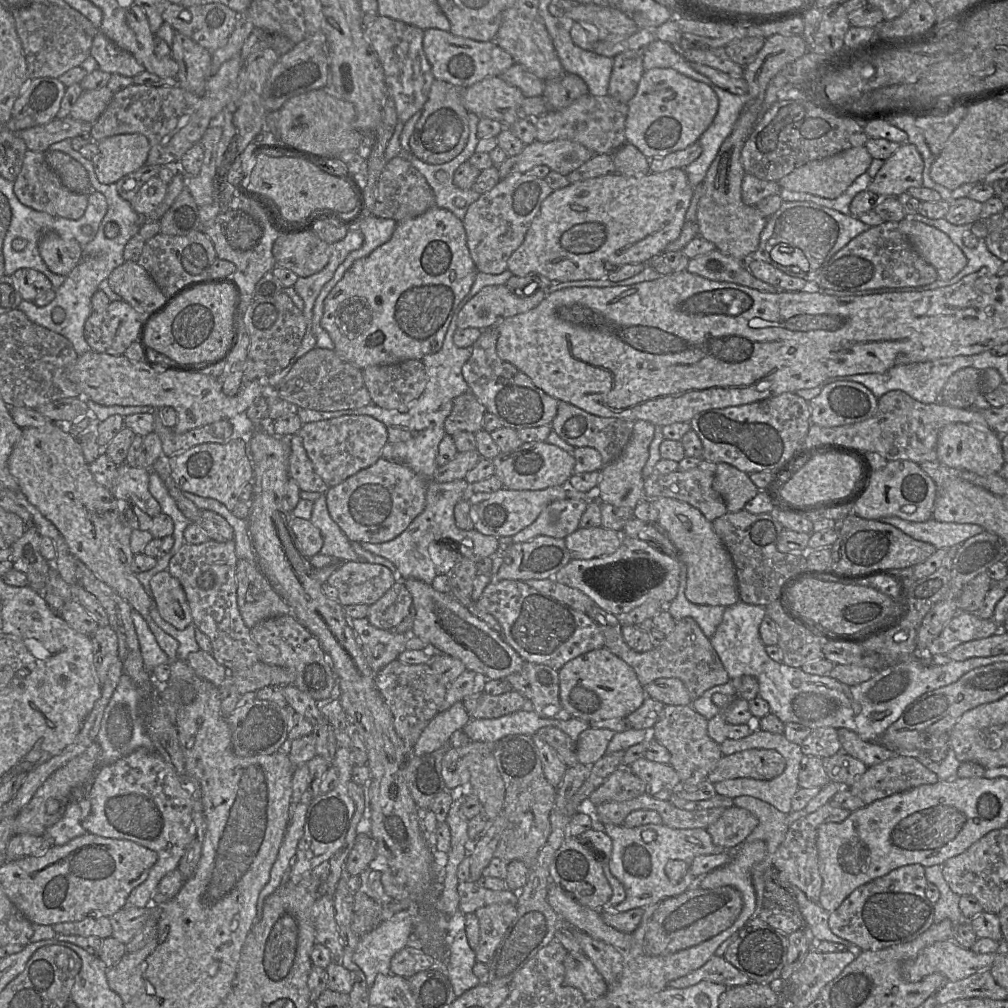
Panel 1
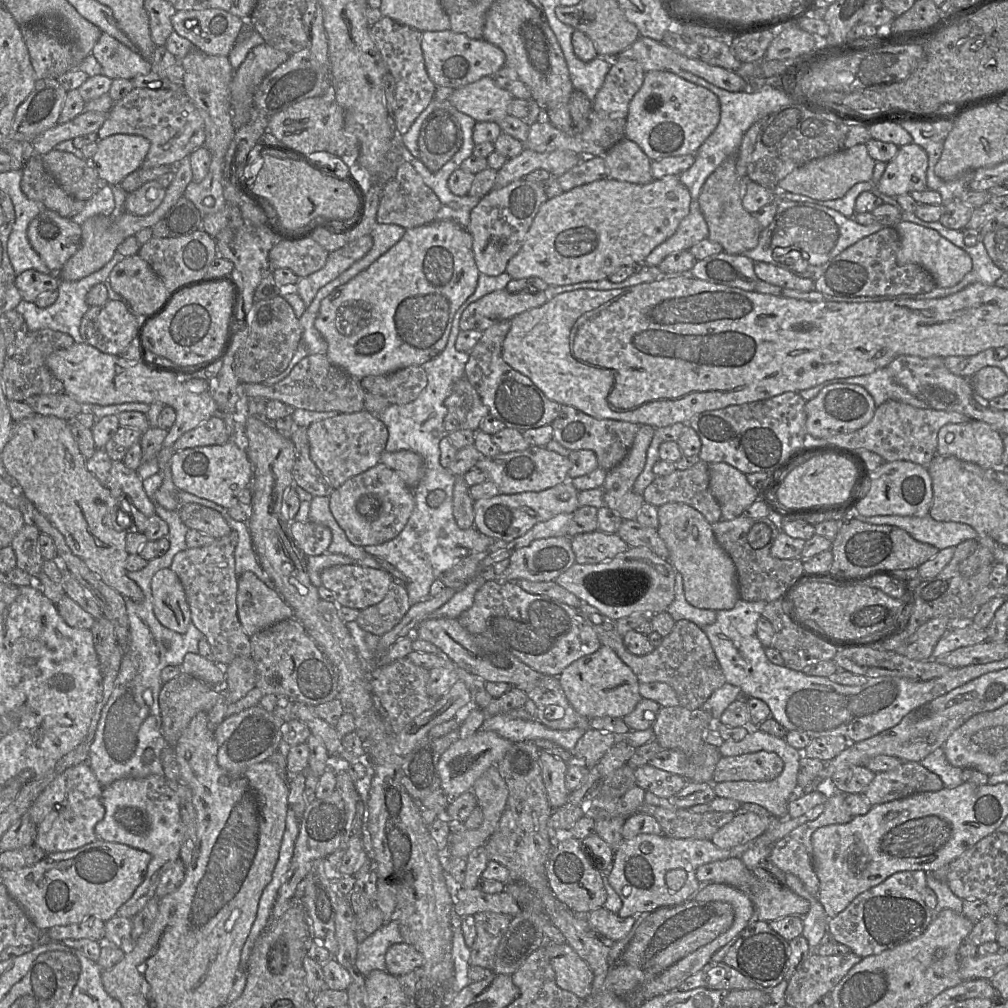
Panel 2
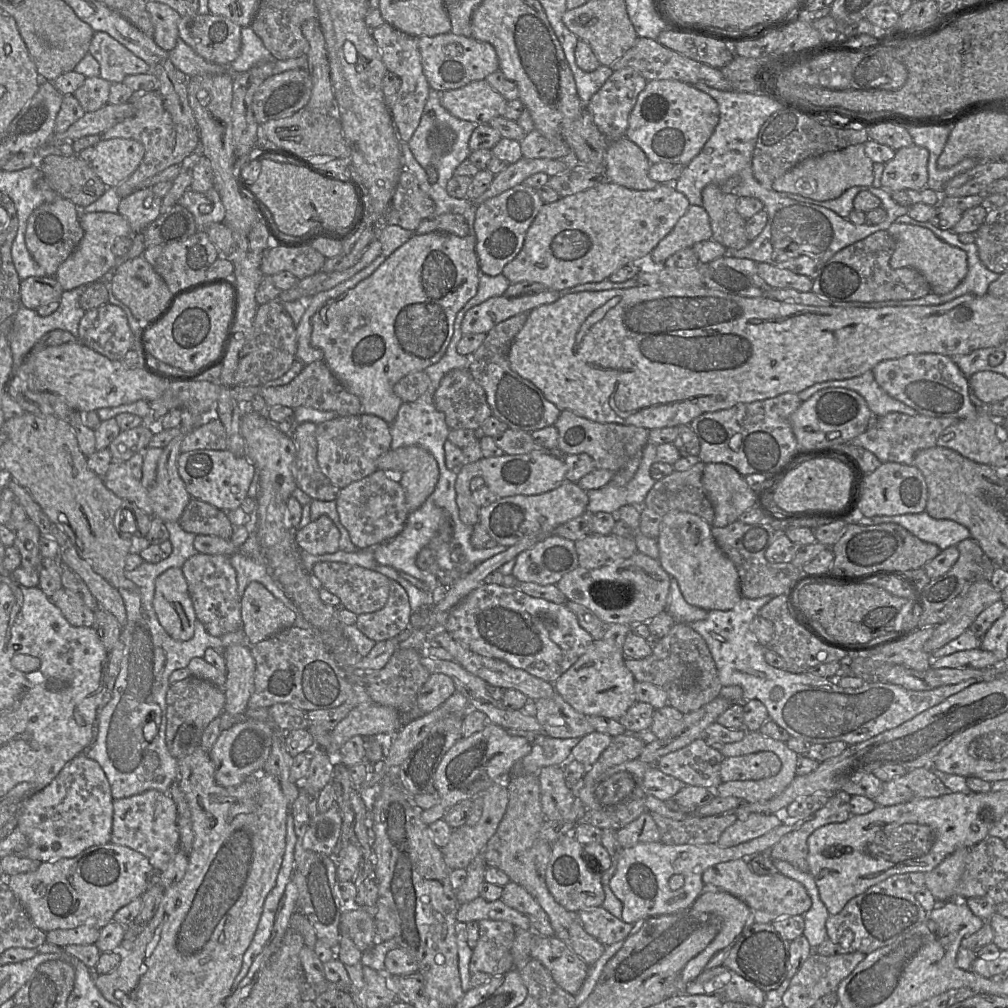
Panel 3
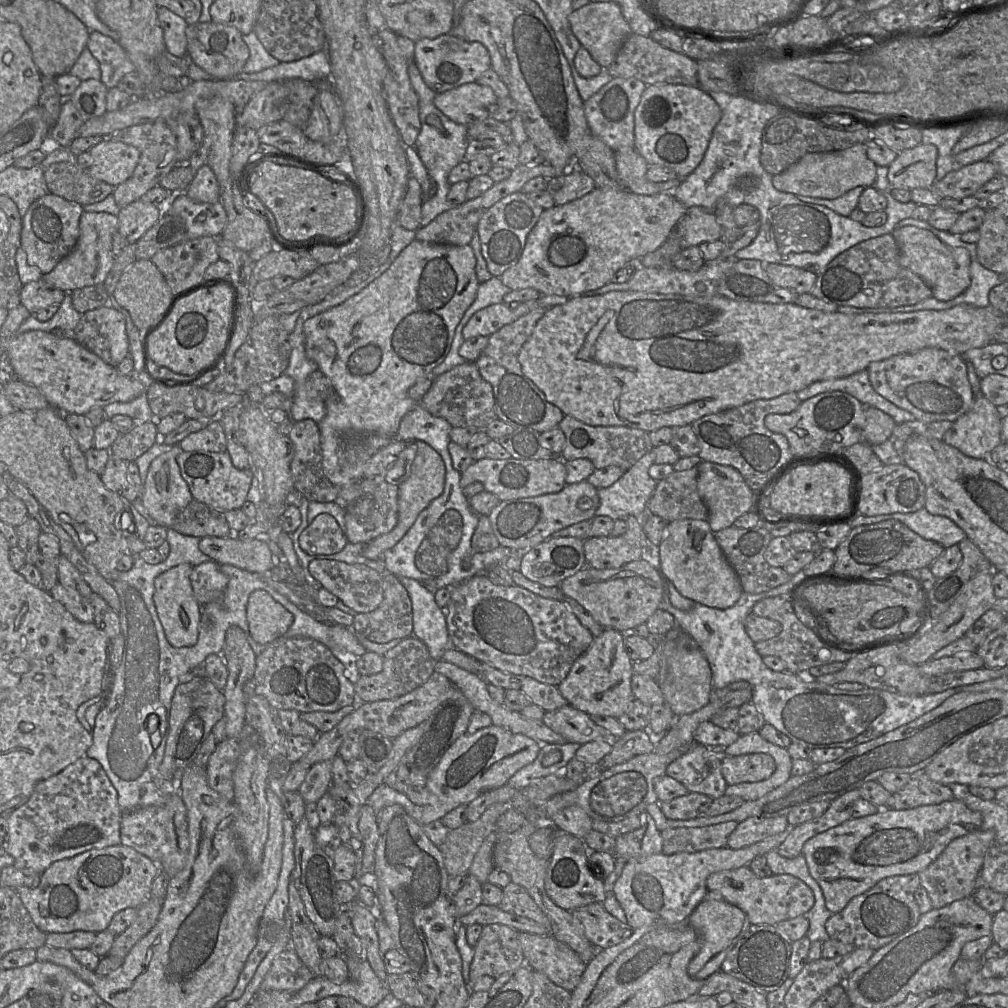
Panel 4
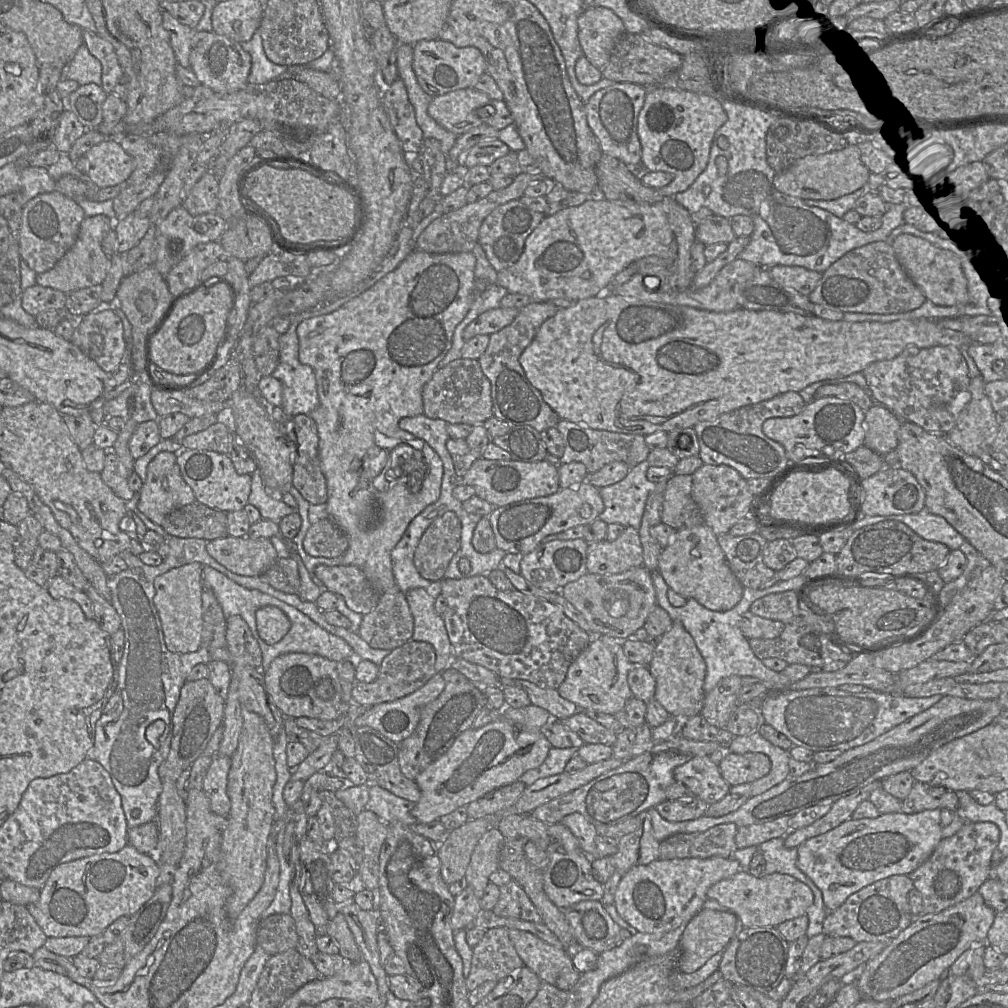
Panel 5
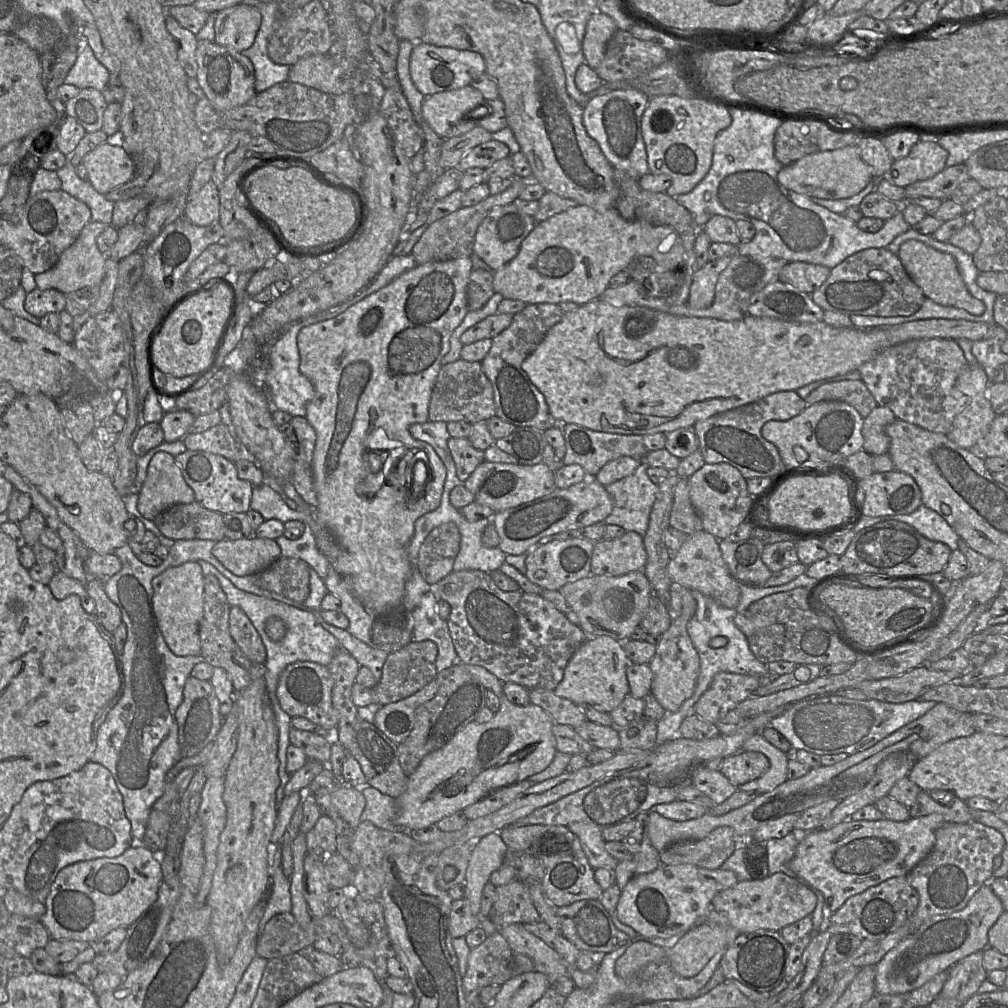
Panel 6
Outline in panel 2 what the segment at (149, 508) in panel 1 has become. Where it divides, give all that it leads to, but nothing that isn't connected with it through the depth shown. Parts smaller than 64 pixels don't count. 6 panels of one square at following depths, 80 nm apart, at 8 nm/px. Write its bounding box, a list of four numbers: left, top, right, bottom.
[107,461,155,518]

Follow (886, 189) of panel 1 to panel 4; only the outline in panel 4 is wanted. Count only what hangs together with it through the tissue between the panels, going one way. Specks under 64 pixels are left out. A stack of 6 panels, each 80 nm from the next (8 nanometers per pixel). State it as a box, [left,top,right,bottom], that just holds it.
[888,144,938,190]

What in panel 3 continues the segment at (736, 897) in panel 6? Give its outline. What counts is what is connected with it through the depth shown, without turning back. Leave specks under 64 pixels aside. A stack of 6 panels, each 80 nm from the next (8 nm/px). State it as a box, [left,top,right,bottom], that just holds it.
[702,859,812,923]

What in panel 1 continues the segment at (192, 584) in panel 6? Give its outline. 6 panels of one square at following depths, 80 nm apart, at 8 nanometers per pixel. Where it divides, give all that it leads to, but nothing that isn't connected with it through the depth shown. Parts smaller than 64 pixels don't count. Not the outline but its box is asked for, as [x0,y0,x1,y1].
[150,570,192,630]

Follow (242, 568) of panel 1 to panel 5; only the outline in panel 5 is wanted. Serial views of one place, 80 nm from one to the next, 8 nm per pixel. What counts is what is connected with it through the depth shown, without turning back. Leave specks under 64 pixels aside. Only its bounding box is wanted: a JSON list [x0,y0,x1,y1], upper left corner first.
[255,606,291,645]

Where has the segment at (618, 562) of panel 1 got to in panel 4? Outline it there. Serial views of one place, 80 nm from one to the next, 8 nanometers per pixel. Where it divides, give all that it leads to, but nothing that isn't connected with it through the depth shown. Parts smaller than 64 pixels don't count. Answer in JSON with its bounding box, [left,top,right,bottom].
[559,557,664,633]

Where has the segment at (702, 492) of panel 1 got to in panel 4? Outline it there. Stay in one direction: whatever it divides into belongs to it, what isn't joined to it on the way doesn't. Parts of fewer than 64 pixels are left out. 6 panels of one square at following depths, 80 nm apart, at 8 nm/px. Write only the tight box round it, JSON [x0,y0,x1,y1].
[647,469,708,523]

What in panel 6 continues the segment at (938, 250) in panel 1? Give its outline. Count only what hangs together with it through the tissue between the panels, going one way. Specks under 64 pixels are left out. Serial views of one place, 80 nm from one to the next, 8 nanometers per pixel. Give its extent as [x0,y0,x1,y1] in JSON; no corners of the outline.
[897,239,985,315]

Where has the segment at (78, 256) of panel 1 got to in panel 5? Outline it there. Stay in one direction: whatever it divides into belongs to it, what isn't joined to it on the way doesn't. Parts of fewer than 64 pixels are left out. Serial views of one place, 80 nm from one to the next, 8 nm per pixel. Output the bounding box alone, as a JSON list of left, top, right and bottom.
[19,192,84,274]

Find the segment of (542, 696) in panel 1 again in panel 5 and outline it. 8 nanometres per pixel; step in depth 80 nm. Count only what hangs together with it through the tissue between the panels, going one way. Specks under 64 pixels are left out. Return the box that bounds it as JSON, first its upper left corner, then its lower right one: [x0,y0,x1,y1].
[558,711,617,746]

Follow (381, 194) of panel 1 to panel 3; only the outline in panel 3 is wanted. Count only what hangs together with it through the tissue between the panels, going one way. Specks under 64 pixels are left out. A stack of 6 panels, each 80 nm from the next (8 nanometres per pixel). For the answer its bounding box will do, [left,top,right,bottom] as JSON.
[384,169,434,231]

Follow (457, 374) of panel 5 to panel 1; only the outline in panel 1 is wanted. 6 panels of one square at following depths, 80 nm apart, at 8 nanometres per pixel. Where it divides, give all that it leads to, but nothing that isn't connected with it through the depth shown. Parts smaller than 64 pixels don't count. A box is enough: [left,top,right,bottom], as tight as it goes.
[444,391,487,435]

